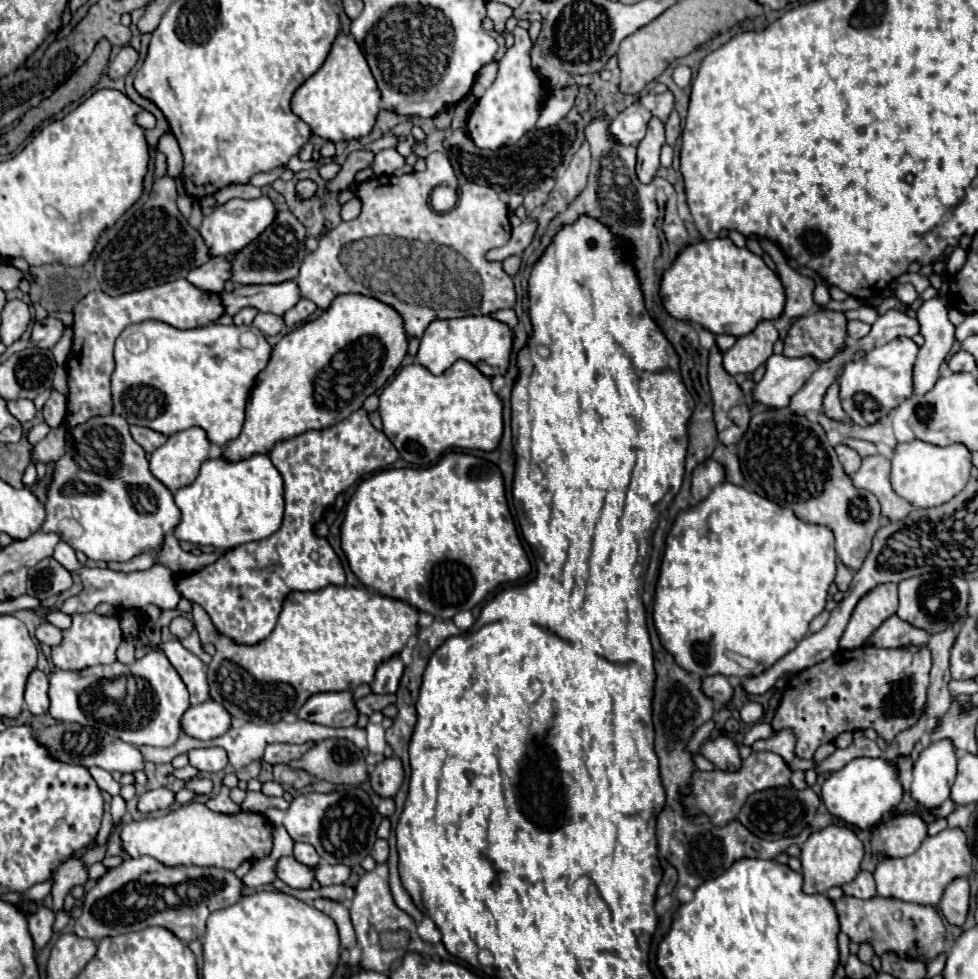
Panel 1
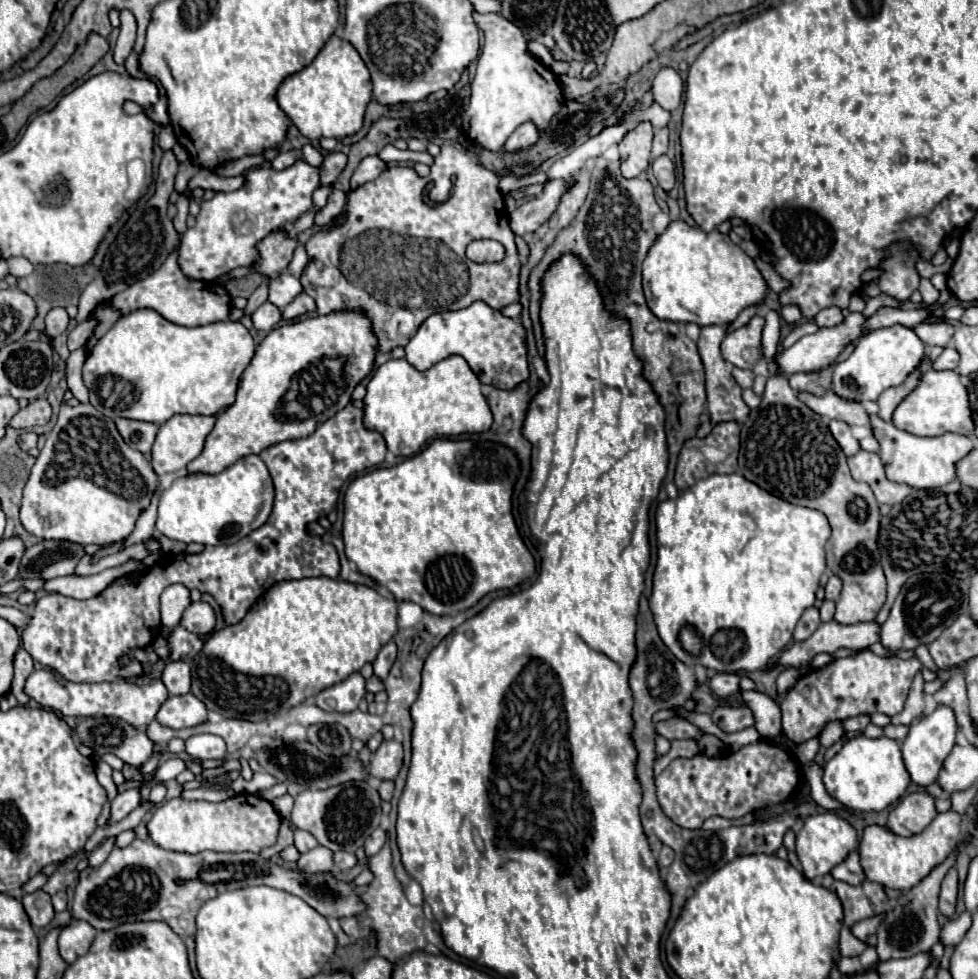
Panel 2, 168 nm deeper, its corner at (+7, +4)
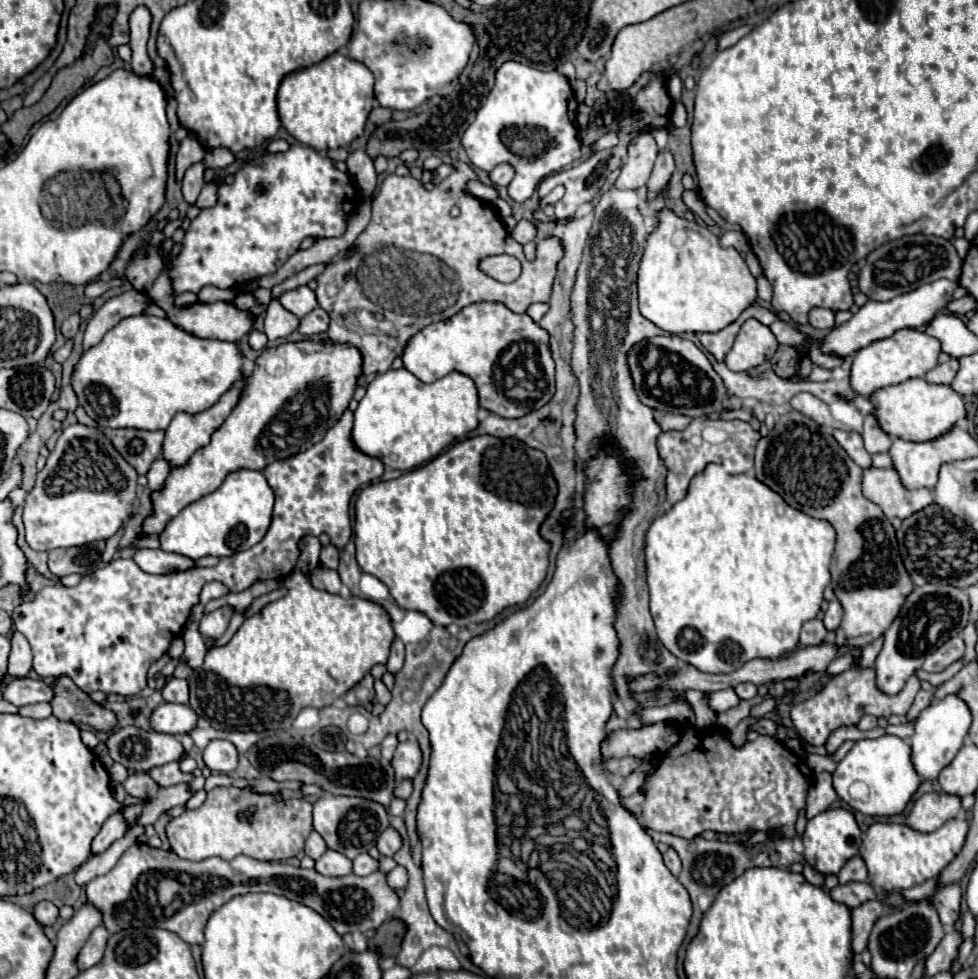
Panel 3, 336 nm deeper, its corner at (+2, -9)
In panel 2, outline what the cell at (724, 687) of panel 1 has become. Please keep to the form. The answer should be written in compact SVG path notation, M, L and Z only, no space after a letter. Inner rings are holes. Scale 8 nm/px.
M715 674L709 680L709 690L717 698L729 698L739 690L739 676L737 674Z

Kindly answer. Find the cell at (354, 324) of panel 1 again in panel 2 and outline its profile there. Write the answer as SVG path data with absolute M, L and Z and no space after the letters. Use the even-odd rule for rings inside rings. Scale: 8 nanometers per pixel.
M337 310L327 316L305 318L271 330L265 336L265 340L257 346L251 364L245 368L241 376L235 404L229 406L225 414L217 416L215 428L207 436L203 452L193 462L189 462L187 470L217 474L235 464L239 458L249 454L259 454L271 444L283 440L307 438L321 422L341 412L351 402L355 386L363 378L371 376L377 356L377 346L379 346L377 334L373 332L371 320L363 310Z

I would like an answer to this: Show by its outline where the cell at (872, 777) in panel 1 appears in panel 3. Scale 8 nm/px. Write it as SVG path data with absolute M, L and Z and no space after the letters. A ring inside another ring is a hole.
M882 735L878 739L860 739L848 755L836 765L832 783L840 799L864 815L896 815L912 799L920 785L920 775L912 765L912 749L896 735Z

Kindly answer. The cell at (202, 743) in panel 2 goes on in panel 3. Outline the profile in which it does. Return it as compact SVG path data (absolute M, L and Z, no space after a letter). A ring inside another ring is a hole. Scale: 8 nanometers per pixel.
M224 739L210 741L208 747L204 749L204 763L210 767L210 771L230 773L238 767L238 751L230 741Z

